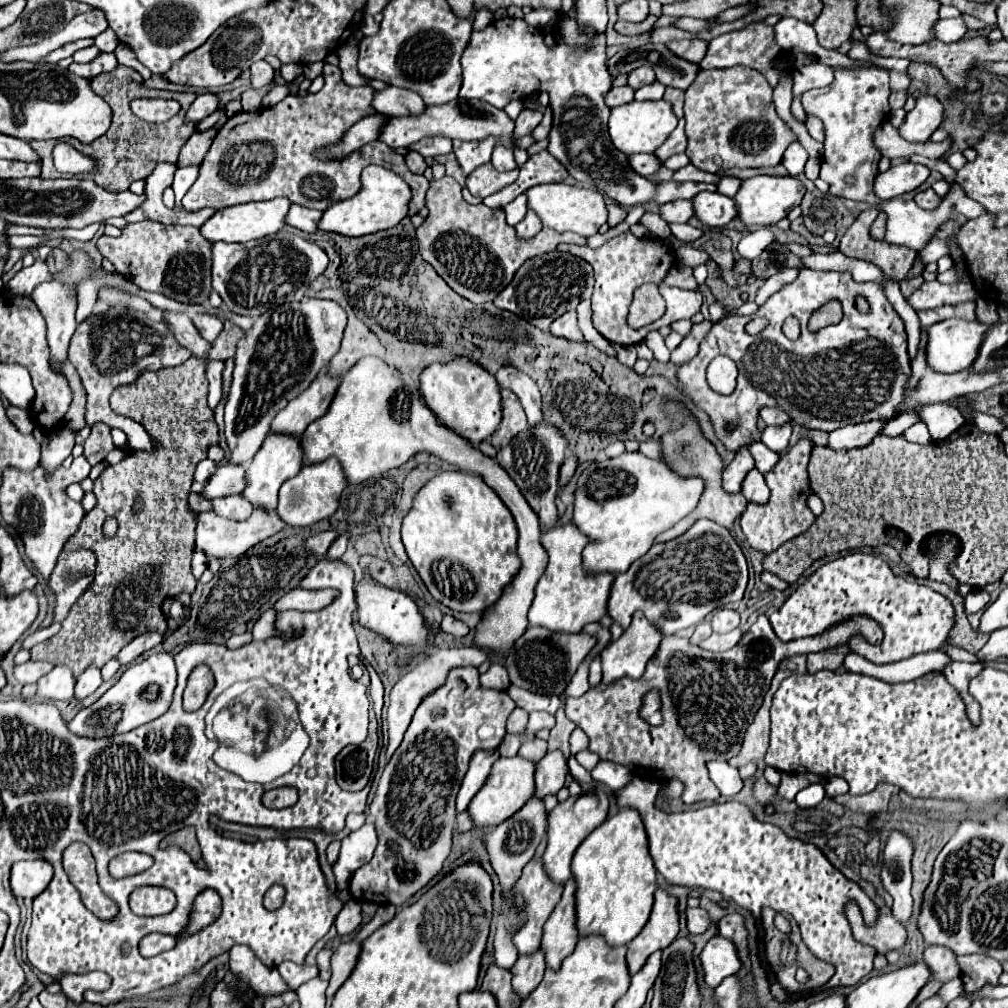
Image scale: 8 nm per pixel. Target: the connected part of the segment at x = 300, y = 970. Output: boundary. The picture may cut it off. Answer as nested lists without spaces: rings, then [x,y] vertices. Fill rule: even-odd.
[[[285,961],[277,969],[279,969],[281,977],[289,983],[291,989],[297,989],[301,983],[319,975],[317,965],[295,965],[293,961]]]

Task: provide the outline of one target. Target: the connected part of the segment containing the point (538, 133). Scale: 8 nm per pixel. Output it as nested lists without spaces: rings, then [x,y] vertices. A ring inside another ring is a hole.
[[[545,107],[545,115],[543,115],[543,121],[533,129],[533,133],[531,133],[531,137],[535,139],[535,141],[541,141],[541,139],[547,139],[547,135],[549,135],[549,131],[551,131],[551,111],[549,111],[549,107]]]

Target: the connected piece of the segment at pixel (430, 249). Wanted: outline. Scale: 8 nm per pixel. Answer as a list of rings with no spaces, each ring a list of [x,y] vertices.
[[[453,177],[429,179],[427,191],[427,219],[417,227],[417,241],[423,259],[445,279],[445,283],[475,305],[493,301],[513,279],[515,271],[533,257],[555,251],[559,243],[585,245],[577,233],[557,233],[543,227],[533,239],[517,237],[515,229],[507,225],[503,209],[489,209],[483,203],[469,205],[461,197],[461,185]]]

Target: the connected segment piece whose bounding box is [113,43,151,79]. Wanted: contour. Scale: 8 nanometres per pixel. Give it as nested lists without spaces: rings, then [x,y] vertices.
[[[119,43],[117,45],[117,49],[113,51],[115,53],[115,57],[117,57],[117,61],[119,61],[119,65],[125,65],[125,67],[131,67],[131,69],[135,69],[137,73],[141,73],[141,77],[143,79],[149,79],[151,77],[151,71],[135,57],[135,53],[131,51],[131,47],[127,47],[127,45],[123,45],[123,43]]]

